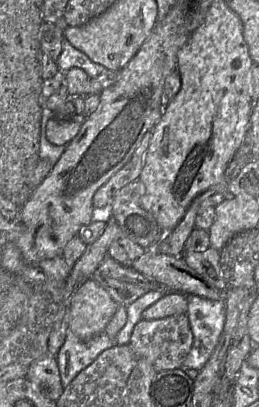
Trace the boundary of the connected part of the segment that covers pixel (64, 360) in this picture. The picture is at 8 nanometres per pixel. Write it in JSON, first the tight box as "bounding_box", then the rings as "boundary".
{"bounding_box":[56,329,117,388],"boundary":[[[67,329],[64,343],[56,355],[62,386],[65,388],[100,353],[114,345],[117,344],[109,338],[105,331],[85,341]]]}

